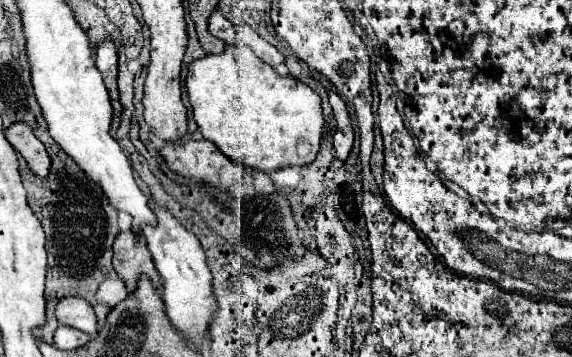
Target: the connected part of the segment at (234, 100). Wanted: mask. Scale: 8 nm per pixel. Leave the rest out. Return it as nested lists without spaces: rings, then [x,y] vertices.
[[[227,47],[219,55],[205,55],[201,59],[195,59],[189,65],[185,85],[189,103],[193,107],[193,119],[197,121],[201,135],[213,141],[221,149],[221,153],[233,159],[235,163],[269,173],[283,167],[309,165],[315,159],[325,123],[321,113],[321,97],[299,79],[281,77],[249,47],[237,47],[233,53],[231,47]]]

